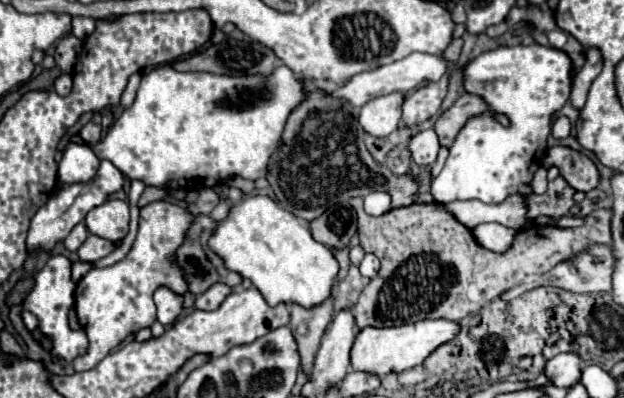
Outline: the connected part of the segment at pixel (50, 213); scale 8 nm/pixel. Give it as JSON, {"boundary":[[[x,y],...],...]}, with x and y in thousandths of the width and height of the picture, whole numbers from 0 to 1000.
{"boundary":[[[163,402],[160,407],[160,422],[157,422],[157,437],[144,452],[144,457],[135,457],[135,462],[112,462],[112,467],[103,467],[99,477],[90,477],[83,482],[83,492],[74,503],[74,513],[54,538],[54,548],[48,553],[48,583],[45,583],[45,628],[48,633],[58,633],[58,628],[80,628],[90,608],[103,603],[106,588],[112,588],[112,578],[135,553],[135,543],[167,513],[173,503],[176,487],[196,477],[199,467],[199,442],[196,432],[176,407],[176,402]]]}

